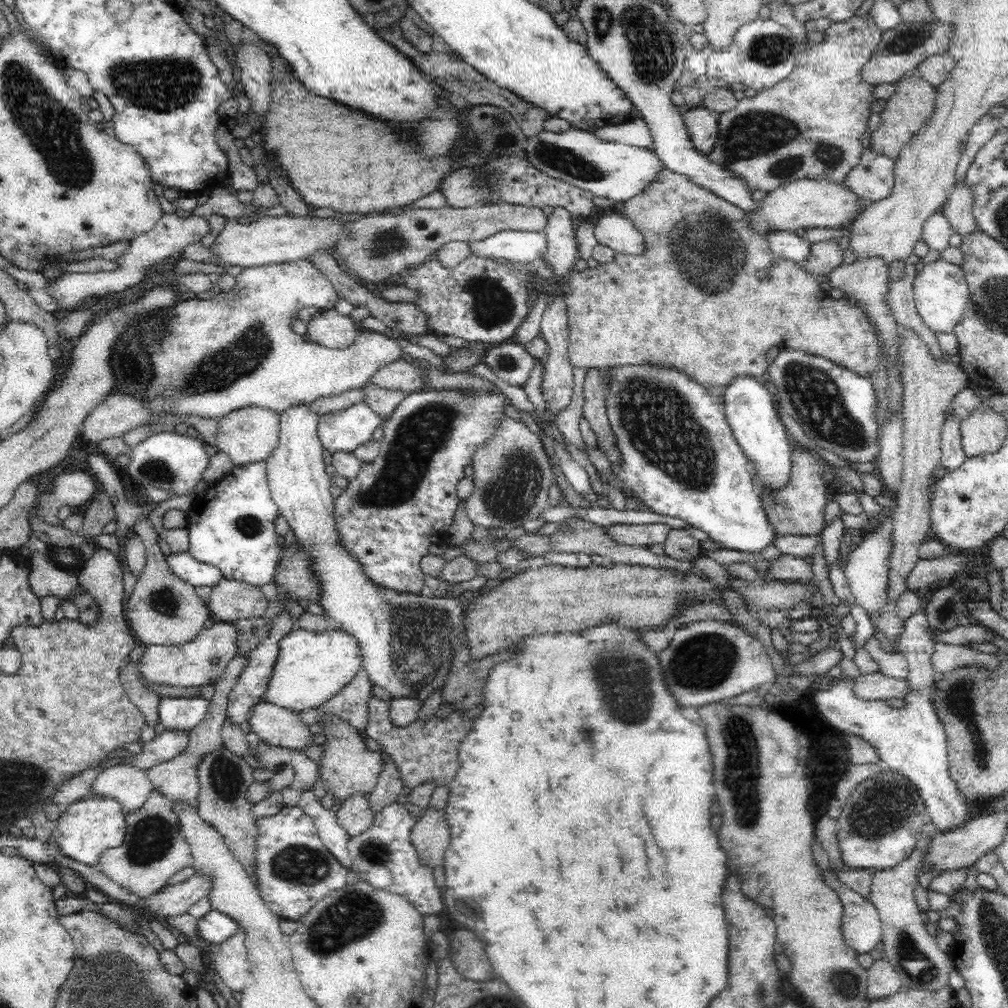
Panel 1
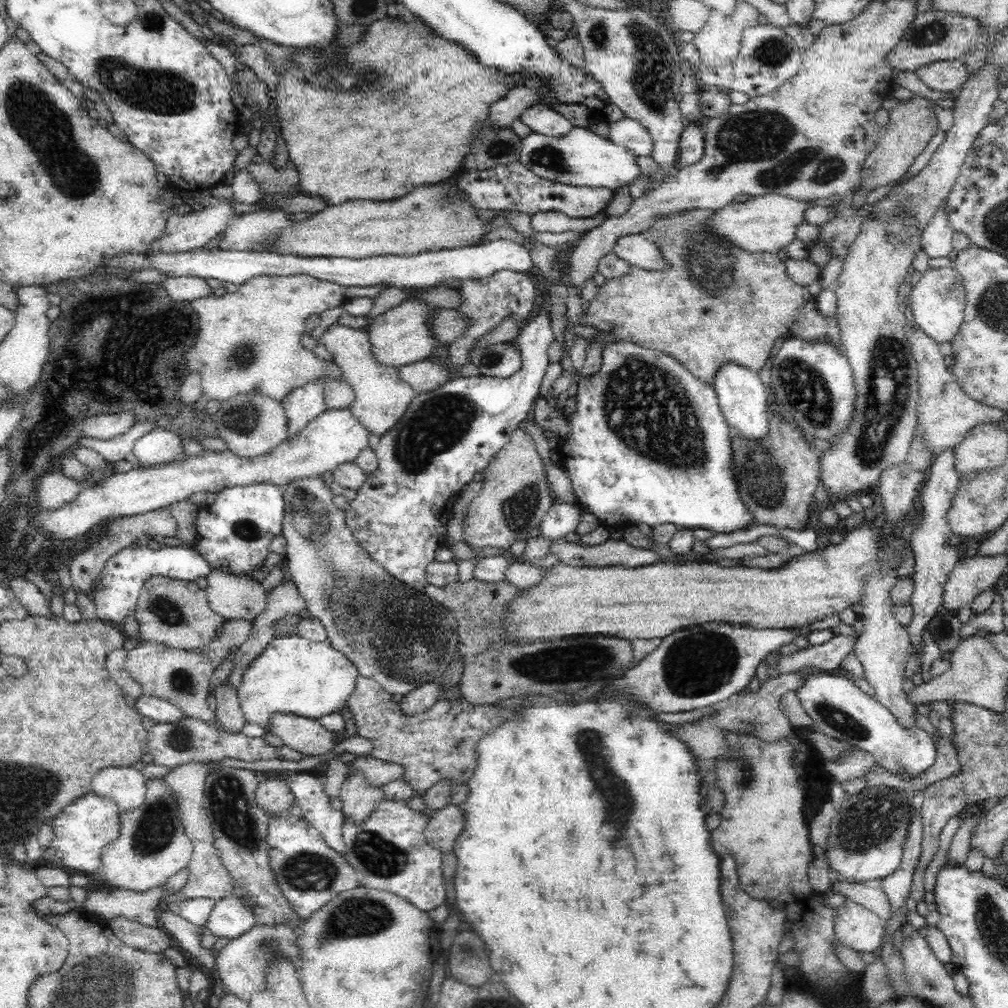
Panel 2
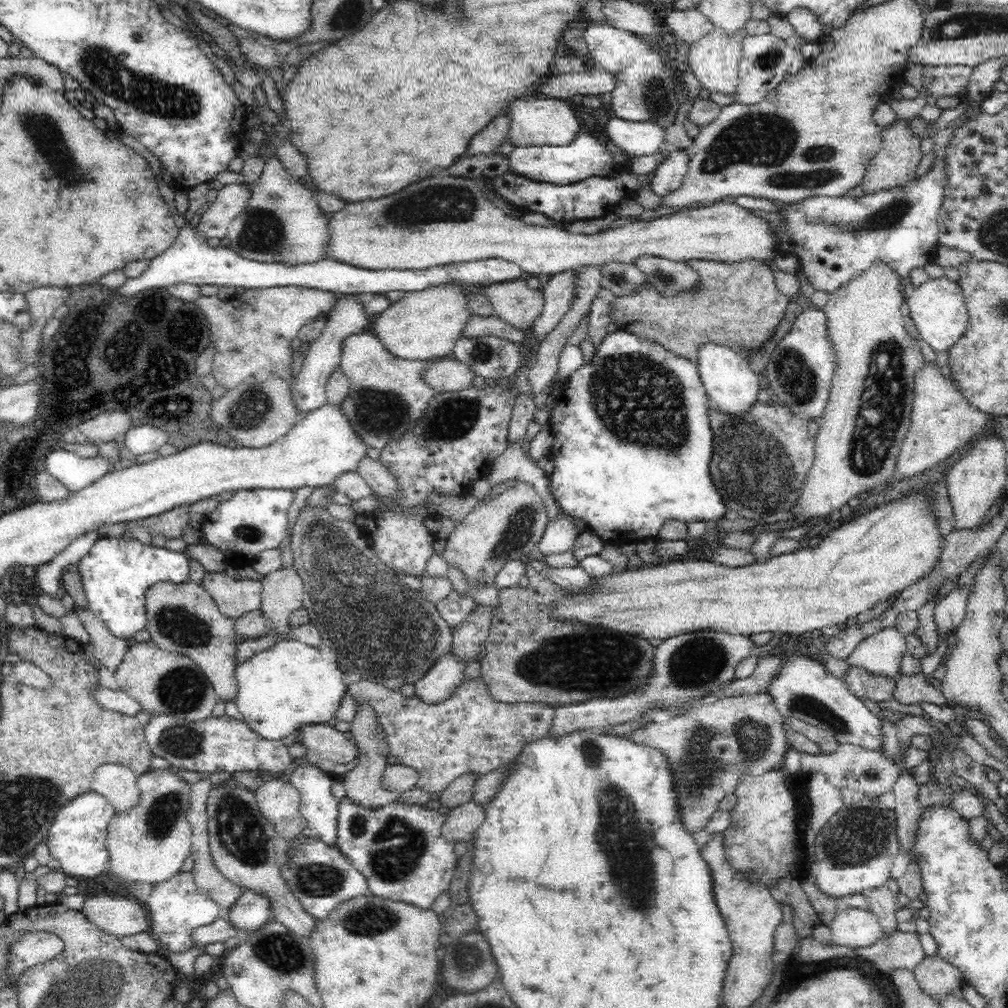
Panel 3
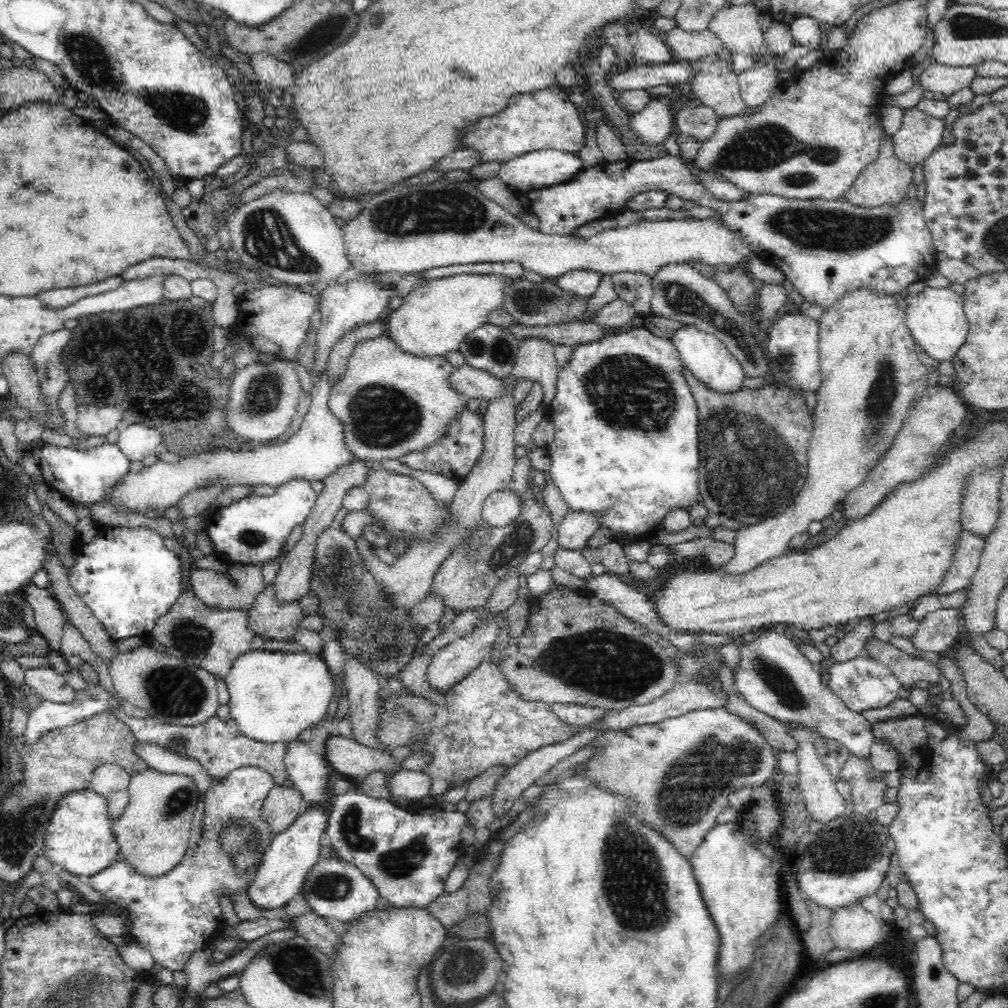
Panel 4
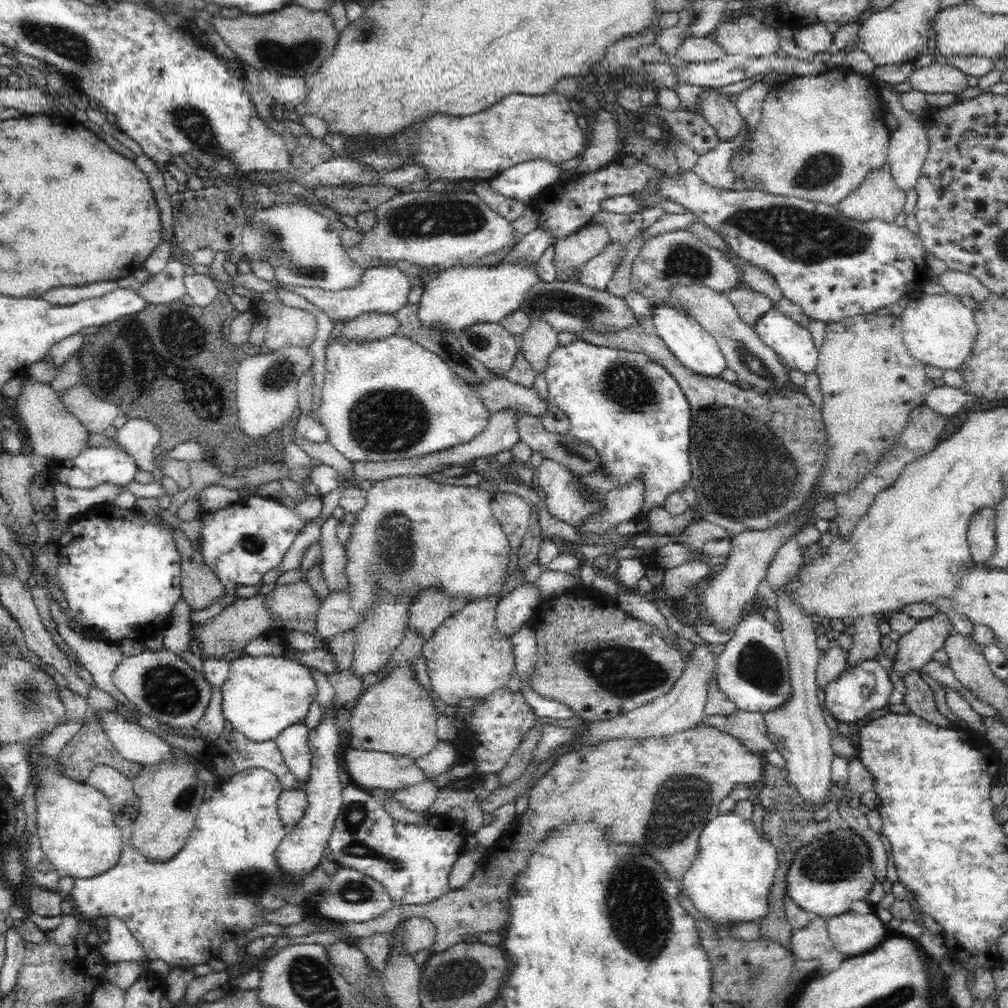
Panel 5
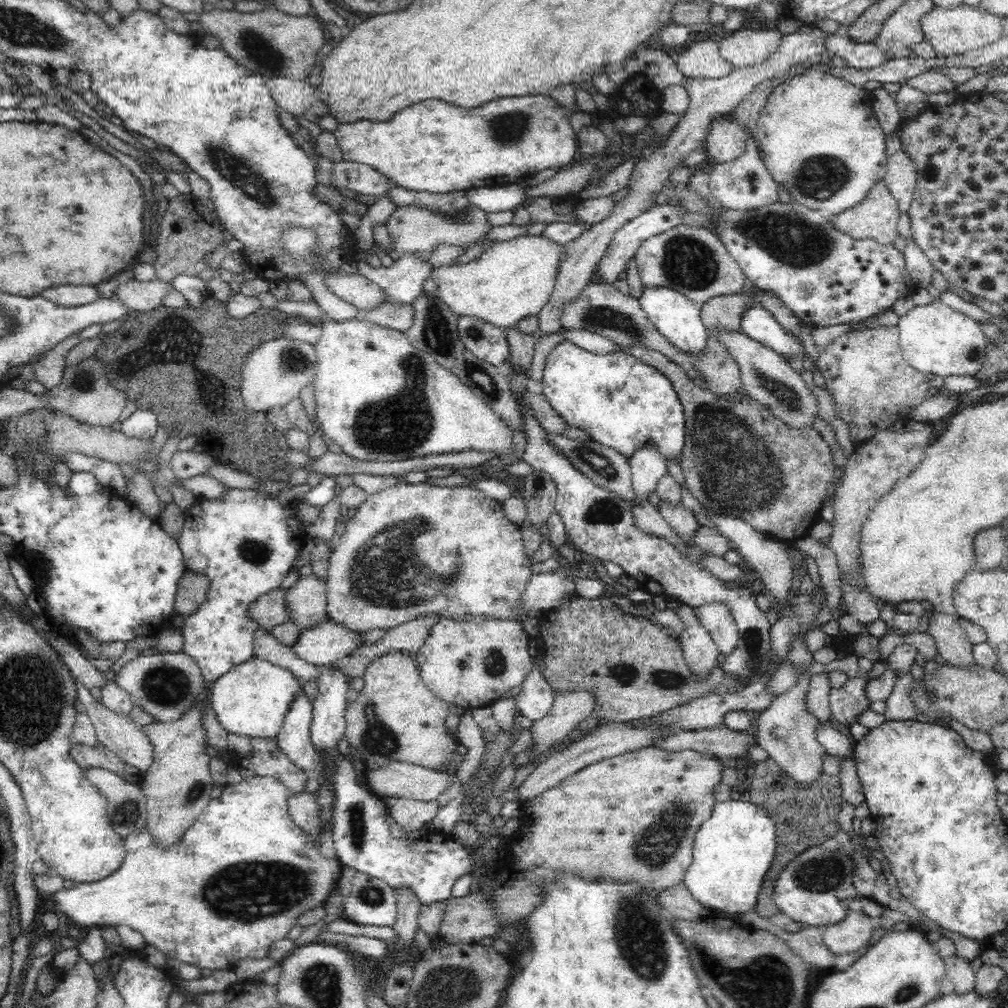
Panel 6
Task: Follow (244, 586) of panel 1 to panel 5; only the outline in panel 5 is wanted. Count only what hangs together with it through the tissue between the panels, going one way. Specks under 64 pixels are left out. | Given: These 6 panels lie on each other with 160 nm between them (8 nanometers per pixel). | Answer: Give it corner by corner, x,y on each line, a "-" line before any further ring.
173,529
173,540
181,557
181,599
192,611
203,610
225,596
225,586
220,583
217,575
206,565
200,552
192,548
192,541
182,529

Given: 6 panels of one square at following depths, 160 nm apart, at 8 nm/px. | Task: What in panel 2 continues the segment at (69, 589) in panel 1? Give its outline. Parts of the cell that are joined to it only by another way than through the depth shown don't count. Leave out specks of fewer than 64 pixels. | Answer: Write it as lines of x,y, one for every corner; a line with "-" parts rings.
12,578
10,582
11,592
27,611
27,615
51,619
56,617
52,612
49,602
41,591
31,581
22,578

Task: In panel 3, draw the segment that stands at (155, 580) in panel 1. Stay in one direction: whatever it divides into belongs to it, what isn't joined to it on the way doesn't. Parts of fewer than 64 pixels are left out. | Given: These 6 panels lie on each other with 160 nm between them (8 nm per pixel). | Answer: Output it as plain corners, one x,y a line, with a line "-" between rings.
156,583
146,592
146,617
151,640
158,648
189,658
201,669
220,700
237,698
235,619
222,615
201,584

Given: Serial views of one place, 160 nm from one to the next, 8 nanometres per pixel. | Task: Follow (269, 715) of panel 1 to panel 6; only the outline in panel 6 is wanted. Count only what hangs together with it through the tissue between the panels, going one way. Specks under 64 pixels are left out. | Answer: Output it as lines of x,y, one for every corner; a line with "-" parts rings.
391,762
388,768
368,772
368,784
376,796
430,802
449,789
451,776
446,771
433,771
414,763

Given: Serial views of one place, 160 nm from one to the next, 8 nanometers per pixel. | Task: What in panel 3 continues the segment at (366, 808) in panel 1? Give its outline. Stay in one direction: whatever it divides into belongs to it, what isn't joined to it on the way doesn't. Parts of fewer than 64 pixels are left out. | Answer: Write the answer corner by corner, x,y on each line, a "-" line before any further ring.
362,702
362,704
356,706
356,708
356,714
354,714
354,720
350,722
349,730
352,736
354,736
360,760
343,779
346,791
345,796
353,800
356,804
364,806
364,809
376,809
379,808
379,806
386,806
399,801
401,794
398,791
389,791
382,786
384,771
392,761
384,727
381,726
371,704

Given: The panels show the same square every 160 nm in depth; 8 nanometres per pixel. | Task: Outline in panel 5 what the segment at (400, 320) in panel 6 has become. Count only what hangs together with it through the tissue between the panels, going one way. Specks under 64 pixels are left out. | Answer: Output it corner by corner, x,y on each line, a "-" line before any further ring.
364,313
348,321
340,334
346,341
368,341
397,335
399,328
395,314

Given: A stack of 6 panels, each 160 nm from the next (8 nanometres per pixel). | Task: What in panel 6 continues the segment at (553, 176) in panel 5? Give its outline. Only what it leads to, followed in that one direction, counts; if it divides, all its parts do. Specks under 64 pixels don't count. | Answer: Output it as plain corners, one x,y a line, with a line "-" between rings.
524,180
515,183
500,184
498,187
472,188
465,192
466,201
471,207
486,213
498,211
514,211
526,203

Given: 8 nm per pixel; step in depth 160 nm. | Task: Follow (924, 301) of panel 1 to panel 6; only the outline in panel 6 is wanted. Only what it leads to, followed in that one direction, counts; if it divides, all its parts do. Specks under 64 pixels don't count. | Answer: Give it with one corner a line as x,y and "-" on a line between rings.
939,300
915,306
898,318
897,327
902,356
920,373
942,378
975,376
985,362
987,341
980,324

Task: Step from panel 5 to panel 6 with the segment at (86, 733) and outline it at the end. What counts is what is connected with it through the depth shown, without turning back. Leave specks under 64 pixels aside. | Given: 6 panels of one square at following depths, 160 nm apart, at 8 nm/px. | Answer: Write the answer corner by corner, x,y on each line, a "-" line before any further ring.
98,742
95,747
87,747
80,743
71,744
71,757
86,770
93,768
106,769
130,784
140,784
143,774
135,766
126,764
119,756
108,750
102,743

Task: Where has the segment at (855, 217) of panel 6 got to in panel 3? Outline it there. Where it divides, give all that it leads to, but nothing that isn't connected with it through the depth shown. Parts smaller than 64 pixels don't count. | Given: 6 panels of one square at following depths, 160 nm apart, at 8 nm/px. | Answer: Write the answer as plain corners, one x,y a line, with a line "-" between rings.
896,120
890,128
884,128
884,132
881,134
881,149
866,167
865,174
858,186
848,192
848,197
863,198
879,191
907,186
907,183
914,179
914,173
921,158
920,140
913,135
912,128
908,128
906,122

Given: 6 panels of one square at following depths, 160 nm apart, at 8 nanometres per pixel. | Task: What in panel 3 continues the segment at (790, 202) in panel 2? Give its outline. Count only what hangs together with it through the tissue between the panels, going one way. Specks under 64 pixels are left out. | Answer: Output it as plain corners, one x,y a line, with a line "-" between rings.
448,174
426,177
383,198
348,203
346,208
333,214
327,228
328,258
366,270
426,270
427,267
444,266
447,263
497,258
514,262
521,267
522,272
534,276
552,276
580,267
594,267
600,271
606,263
634,265
636,259
646,255
683,263
691,259
709,259
723,263
742,262
748,259
772,262
777,250
776,238
770,230
768,218
764,220
764,216
754,216
748,209
740,208
736,204
716,203
710,208
682,211
652,221
629,222
616,228
606,228
596,234
572,234
565,228
554,225
537,227
526,224
521,218
512,218
484,196
477,180
454,178

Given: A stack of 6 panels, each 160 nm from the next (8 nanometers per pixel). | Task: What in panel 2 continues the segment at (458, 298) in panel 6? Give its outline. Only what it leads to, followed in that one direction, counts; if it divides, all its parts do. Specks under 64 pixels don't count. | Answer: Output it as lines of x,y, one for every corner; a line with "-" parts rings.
418,299
404,300
396,308
384,312
374,319
366,329
370,336
371,352
380,365
401,367
424,360
432,355
438,340
434,337
430,323
438,308

